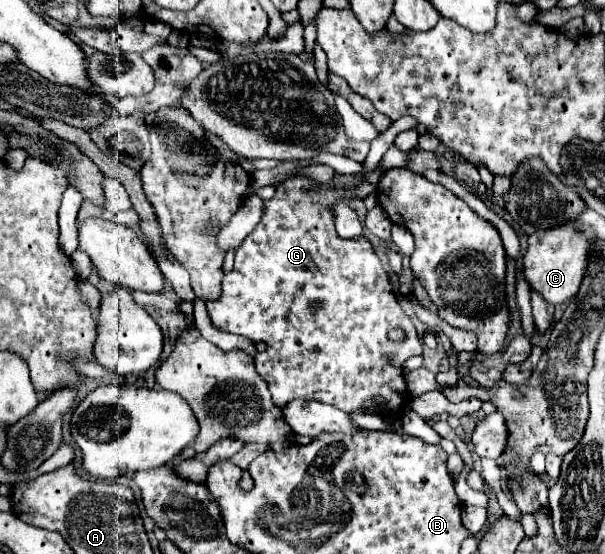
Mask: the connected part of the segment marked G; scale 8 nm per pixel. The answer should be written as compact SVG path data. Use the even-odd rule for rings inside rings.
M291 176L287 178L285 182L281 182L277 188L275 188L275 196L267 202L263 202L263 216L261 216L261 222L255 226L255 230L243 240L243 244L237 248L235 252L235 268L231 274L227 274L223 278L223 284L221 284L221 296L217 298L217 302L209 302L207 304L207 310L209 310L209 316L211 316L211 322L213 326L221 328L221 330L227 330L227 332L233 332L233 334L239 334L239 336L245 336L249 338L251 342L265 342L267 344L267 354L269 358L257 358L255 366L257 366L257 372L267 380L269 384L269 390L273 394L273 402L275 406L283 408L289 400L295 400L295 398L303 398L303 400L319 400L319 402L325 402L325 404L331 404L331 406L337 406L339 410L347 410L347 412L363 412L363 402L367 400L375 400L375 402L385 402L387 404L387 410L399 410L401 404L407 400L407 388L405 388L405 378L401 376L401 362L411 358L411 356L419 356L423 352L423 342L419 340L417 332L415 332L415 326L413 322L409 320L409 316L403 314L395 294L393 294L393 288L389 284L389 276L387 272L383 270L381 266L381 260L379 256L375 254L375 248L373 244L369 242L367 236L357 236L357 238L341 238L337 232L335 232L335 214L333 214L333 206L341 200L347 200L347 196L359 196L359 198L367 198L371 194L375 194L375 184L363 180L361 184L353 186L353 188L321 188L319 182L307 178L307 176ZM313 302L321 302L317 312L311 310ZM391 328L401 328L405 330L405 340L401 342L393 342L387 338L387 332Z

